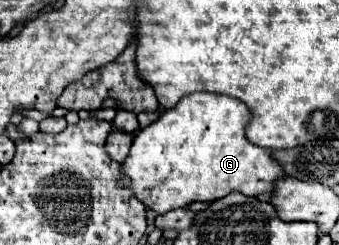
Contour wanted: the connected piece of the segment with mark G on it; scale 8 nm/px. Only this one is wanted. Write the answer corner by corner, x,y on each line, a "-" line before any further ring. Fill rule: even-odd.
192,93
178,101
176,107
166,109
156,123
138,131
126,163
122,163
120,173
130,179
130,189
144,203
144,207
164,215
176,207
188,207
194,201
214,201
222,199
228,193
242,193
256,197
260,193
272,193
274,181
284,175
282,167
270,157
268,149
252,145
246,141
244,127
250,119
248,107
228,95
216,93

